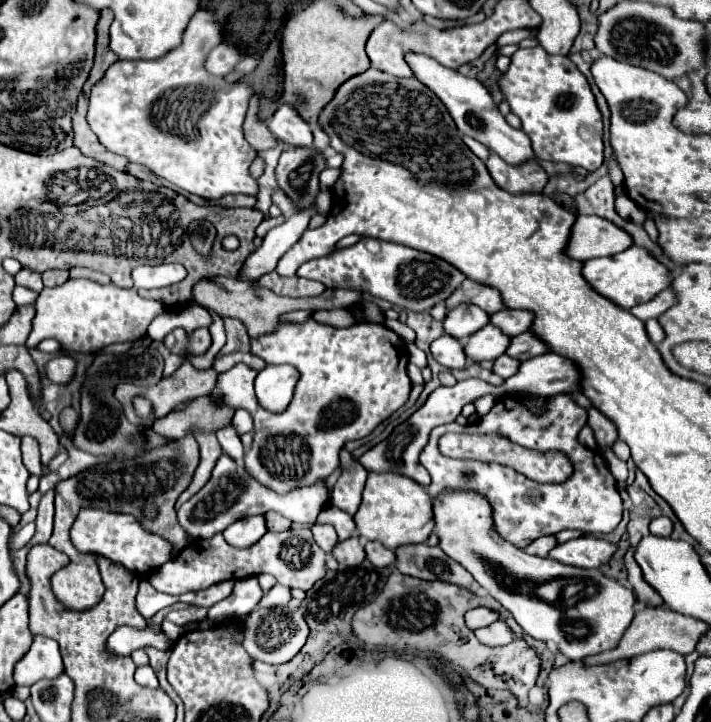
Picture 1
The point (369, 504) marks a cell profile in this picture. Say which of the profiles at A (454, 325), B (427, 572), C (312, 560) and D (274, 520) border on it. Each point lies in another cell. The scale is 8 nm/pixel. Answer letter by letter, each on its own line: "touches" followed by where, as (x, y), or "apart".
A: apart
B: touches (410, 543)
C: apart
D: apart

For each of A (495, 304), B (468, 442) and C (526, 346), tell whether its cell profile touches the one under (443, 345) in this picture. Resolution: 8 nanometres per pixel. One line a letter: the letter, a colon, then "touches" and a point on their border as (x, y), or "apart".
A: apart
B: apart
C: apart

